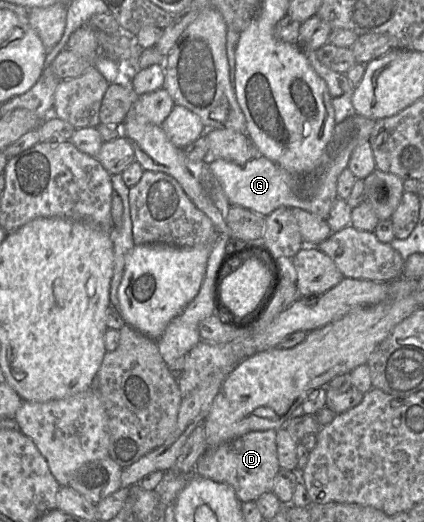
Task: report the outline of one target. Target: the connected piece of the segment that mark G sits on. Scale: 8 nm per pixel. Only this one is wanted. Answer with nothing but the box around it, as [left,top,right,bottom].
[210,113,376,220]

